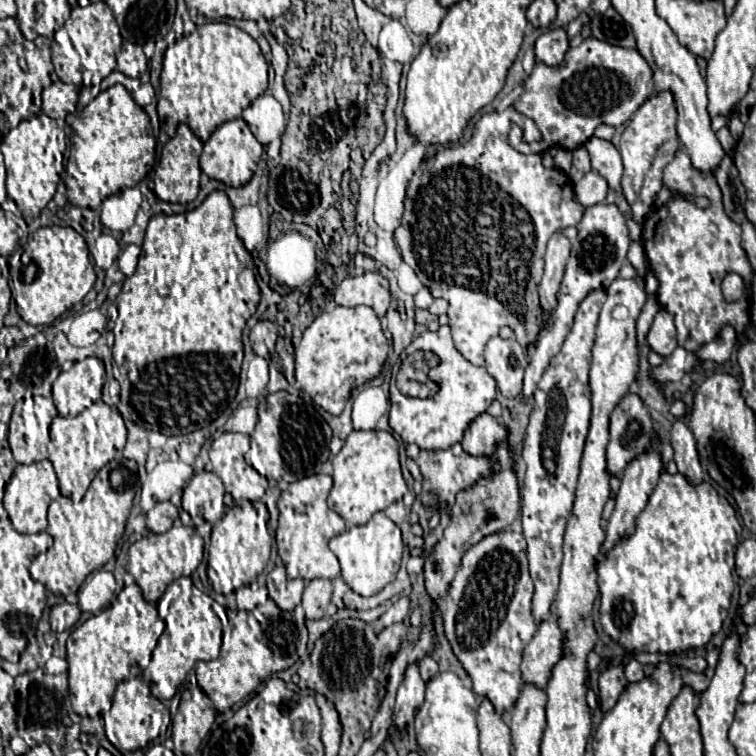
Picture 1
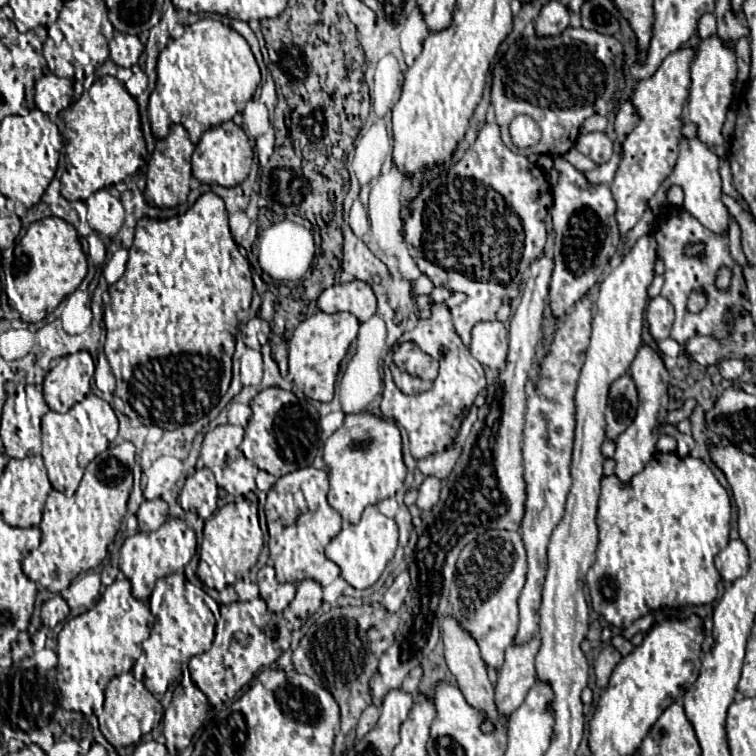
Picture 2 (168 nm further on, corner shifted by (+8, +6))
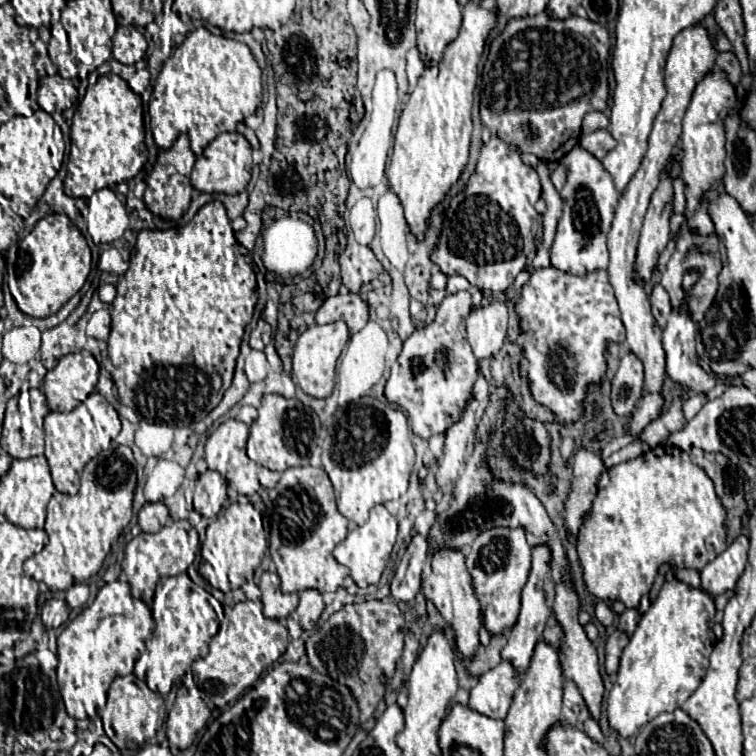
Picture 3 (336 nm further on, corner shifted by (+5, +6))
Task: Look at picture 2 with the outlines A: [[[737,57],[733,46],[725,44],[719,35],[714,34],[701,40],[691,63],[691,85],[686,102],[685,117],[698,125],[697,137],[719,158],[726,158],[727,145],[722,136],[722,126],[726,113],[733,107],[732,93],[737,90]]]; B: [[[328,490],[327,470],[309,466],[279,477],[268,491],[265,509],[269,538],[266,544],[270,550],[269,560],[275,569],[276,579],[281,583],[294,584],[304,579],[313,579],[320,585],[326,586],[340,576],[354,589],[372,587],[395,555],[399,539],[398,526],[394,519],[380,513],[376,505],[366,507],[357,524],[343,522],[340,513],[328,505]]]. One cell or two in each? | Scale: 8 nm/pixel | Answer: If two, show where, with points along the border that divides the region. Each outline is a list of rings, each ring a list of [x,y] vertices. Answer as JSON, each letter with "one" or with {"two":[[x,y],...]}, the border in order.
{"A":"one","B":{"two":[[343,522],[338,532],[324,548],[325,555],[339,568],[339,575]]}}

